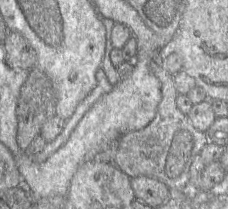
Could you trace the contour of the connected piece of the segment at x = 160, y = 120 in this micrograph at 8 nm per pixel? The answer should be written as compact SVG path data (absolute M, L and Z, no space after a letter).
M164 52L151 56L149 67L161 84L161 101L154 119L143 129L131 131L119 138L114 164L130 178L147 176L158 179L169 189L190 190L190 167L194 157L209 142L206 133L197 130L177 105L178 92L173 75L163 67Z

